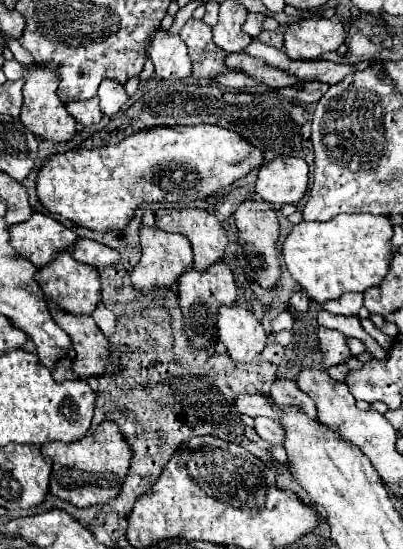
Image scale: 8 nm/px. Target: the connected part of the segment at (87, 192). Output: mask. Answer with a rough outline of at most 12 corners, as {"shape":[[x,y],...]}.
{"shape":[[155,127],[45,161],[37,195],[91,231],[221,193],[263,153]]}

